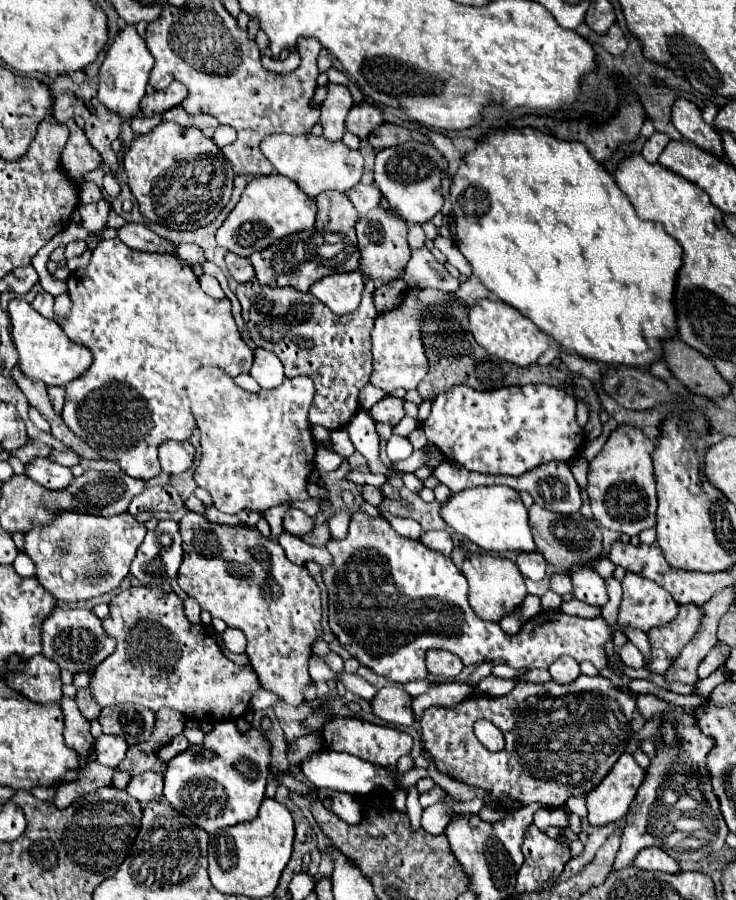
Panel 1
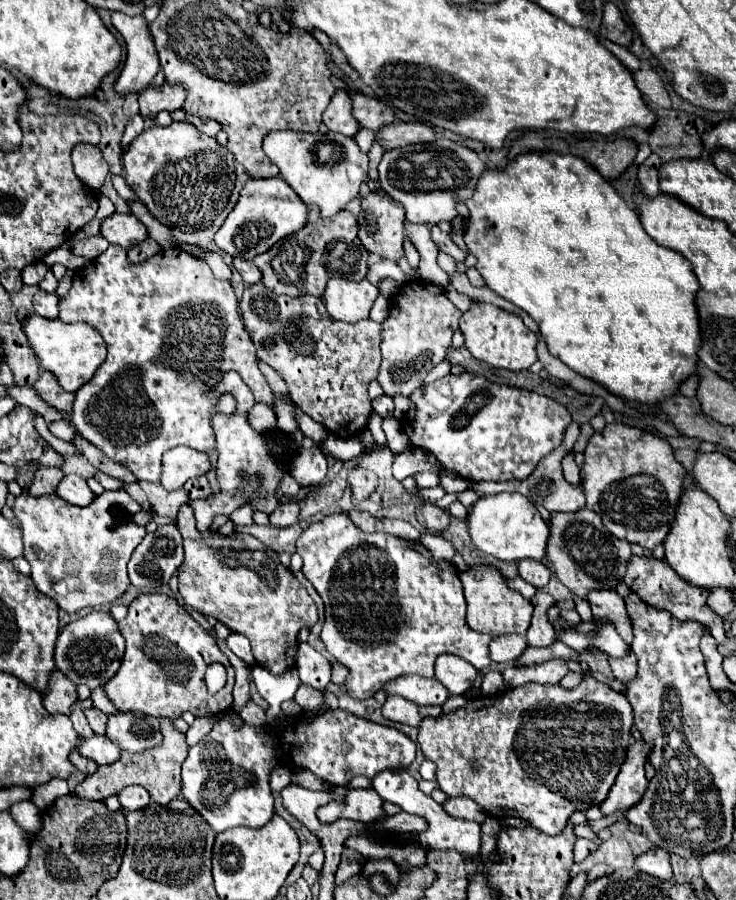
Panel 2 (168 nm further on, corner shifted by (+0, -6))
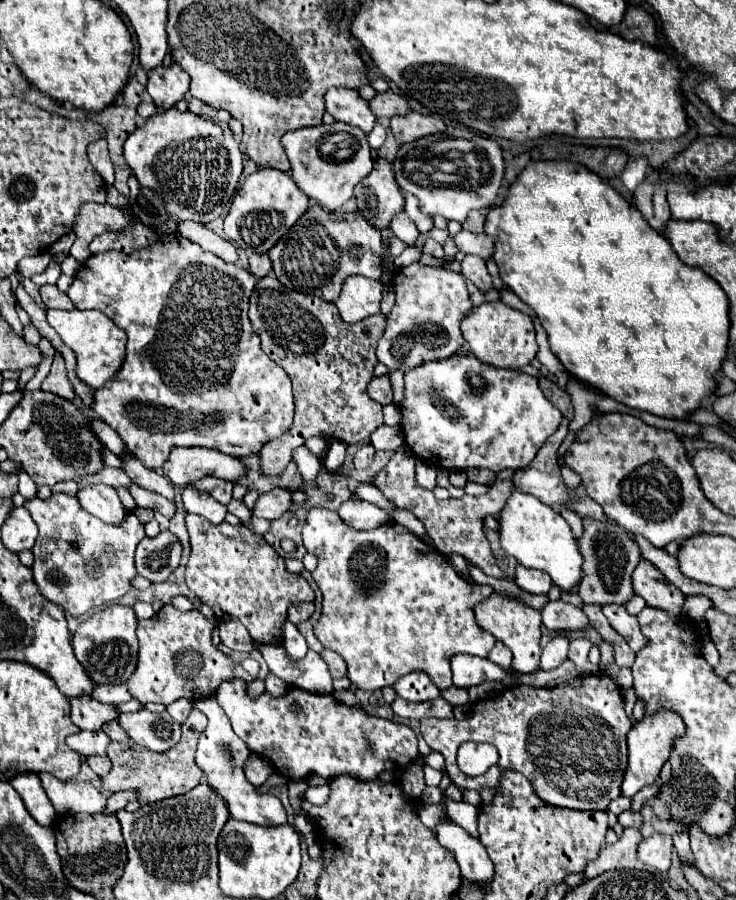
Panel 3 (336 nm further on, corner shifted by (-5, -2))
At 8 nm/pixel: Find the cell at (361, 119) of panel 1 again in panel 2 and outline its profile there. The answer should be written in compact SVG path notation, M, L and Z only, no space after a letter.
M353 91L349 95L353 99L353 117L359 121L361 127L379 131L381 127L393 123L395 113L383 103L379 103L377 99L361 95L361 93L353 93Z

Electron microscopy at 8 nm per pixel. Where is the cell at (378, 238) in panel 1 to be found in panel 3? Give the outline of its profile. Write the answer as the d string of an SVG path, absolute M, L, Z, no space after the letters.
M384 159L374 161L372 173L354 189L358 209L376 229L390 227L390 221L404 211L404 195L394 181L392 165Z

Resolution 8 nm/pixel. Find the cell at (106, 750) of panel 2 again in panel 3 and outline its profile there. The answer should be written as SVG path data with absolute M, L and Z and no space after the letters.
M80 731L78 735L70 735L66 743L82 757L88 757L88 755L106 755L106 749L112 741L102 731Z

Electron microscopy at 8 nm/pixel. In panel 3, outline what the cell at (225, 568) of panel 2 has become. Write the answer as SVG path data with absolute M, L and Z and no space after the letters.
M186 515L186 529L192 545L186 563L188 589L216 613L218 621L240 621L256 643L282 645L282 627L288 607L314 601L314 591L308 581L302 575L288 573L284 559L264 537L244 525L232 527L224 521L214 527L198 515Z

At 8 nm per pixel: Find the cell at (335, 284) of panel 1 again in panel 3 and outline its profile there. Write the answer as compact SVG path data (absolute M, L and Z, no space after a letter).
M360 275L346 277L342 283L342 293L334 303L340 311L340 317L346 323L358 323L380 311L382 283L366 279Z

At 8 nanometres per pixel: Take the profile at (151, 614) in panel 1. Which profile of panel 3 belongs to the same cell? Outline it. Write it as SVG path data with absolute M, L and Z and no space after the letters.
M162 607L156 617L138 621L138 669L126 681L130 695L140 703L170 705L178 699L206 699L212 697L222 679L234 679L234 659L222 653L212 643L212 627L200 611L178 611Z

